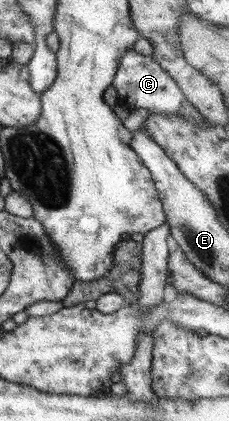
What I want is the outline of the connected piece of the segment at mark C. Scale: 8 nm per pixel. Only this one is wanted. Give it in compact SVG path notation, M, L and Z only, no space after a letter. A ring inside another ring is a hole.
M130 48L122 54L118 70L112 81L116 89L120 104L130 112L138 108L146 108L149 114L180 114L190 120L194 126L204 126L204 117L196 107L192 106L184 96L178 83L151 56L146 56ZM202 122L202 123L200 123Z

